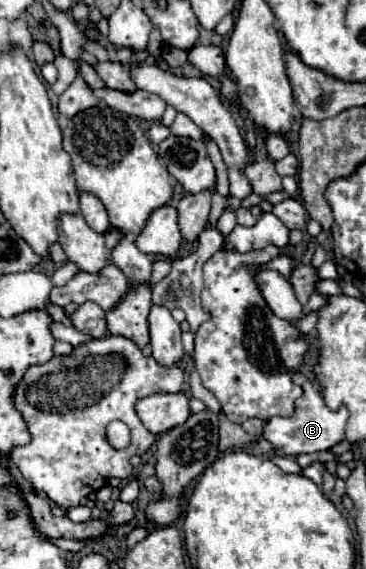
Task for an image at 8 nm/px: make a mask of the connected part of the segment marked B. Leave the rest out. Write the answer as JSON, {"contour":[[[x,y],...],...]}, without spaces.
{"contour":[[[301,372],[293,374],[293,382],[303,388],[303,396],[295,400],[295,416],[291,418],[279,418],[273,416],[265,420],[263,436],[271,442],[271,446],[277,452],[283,452],[285,456],[297,456],[297,454],[315,454],[323,450],[331,450],[335,444],[345,440],[345,422],[349,418],[349,412],[345,406],[339,410],[329,410],[321,398],[319,388]]]}

